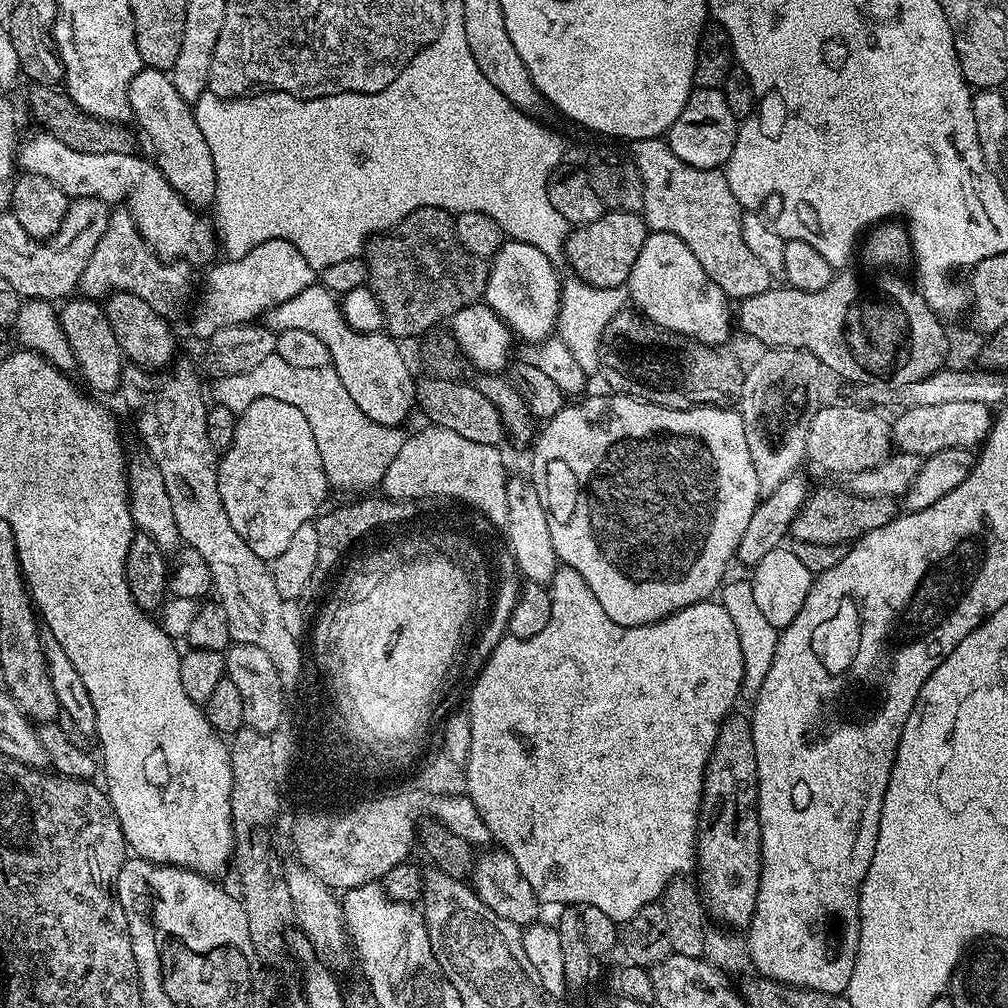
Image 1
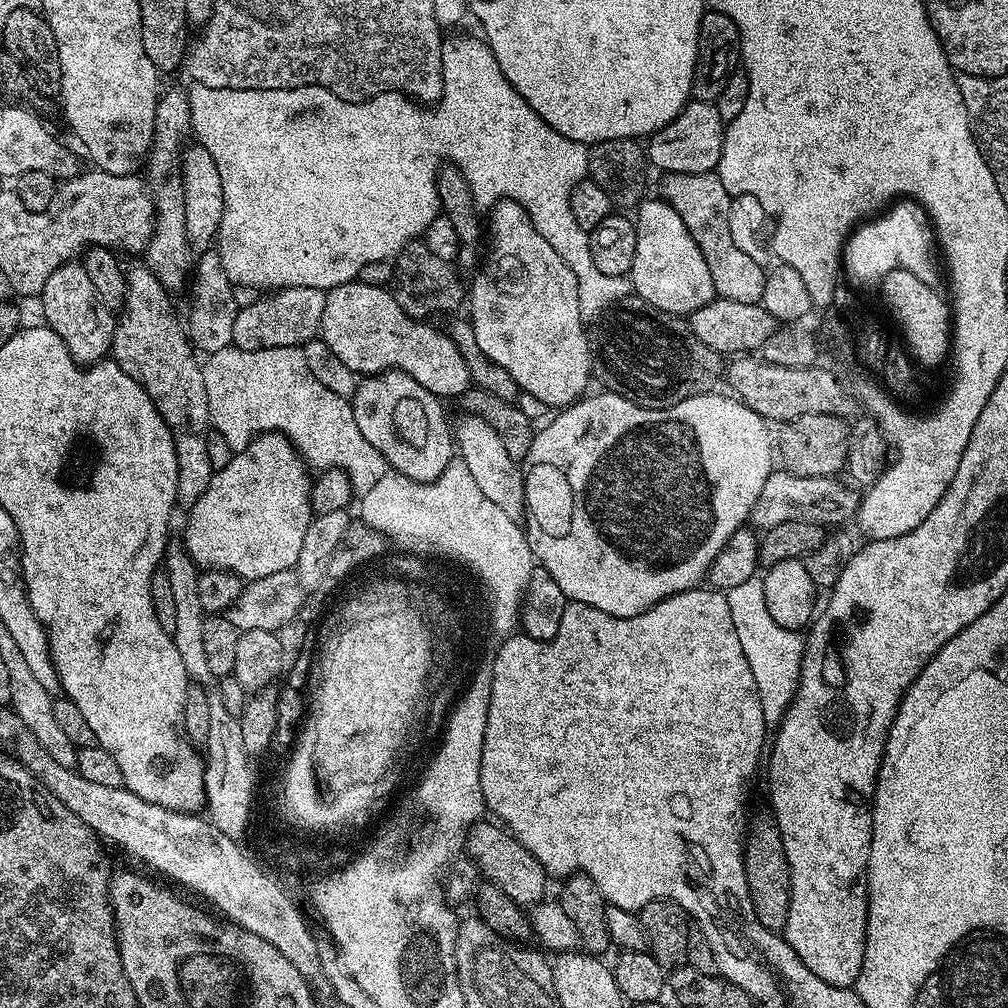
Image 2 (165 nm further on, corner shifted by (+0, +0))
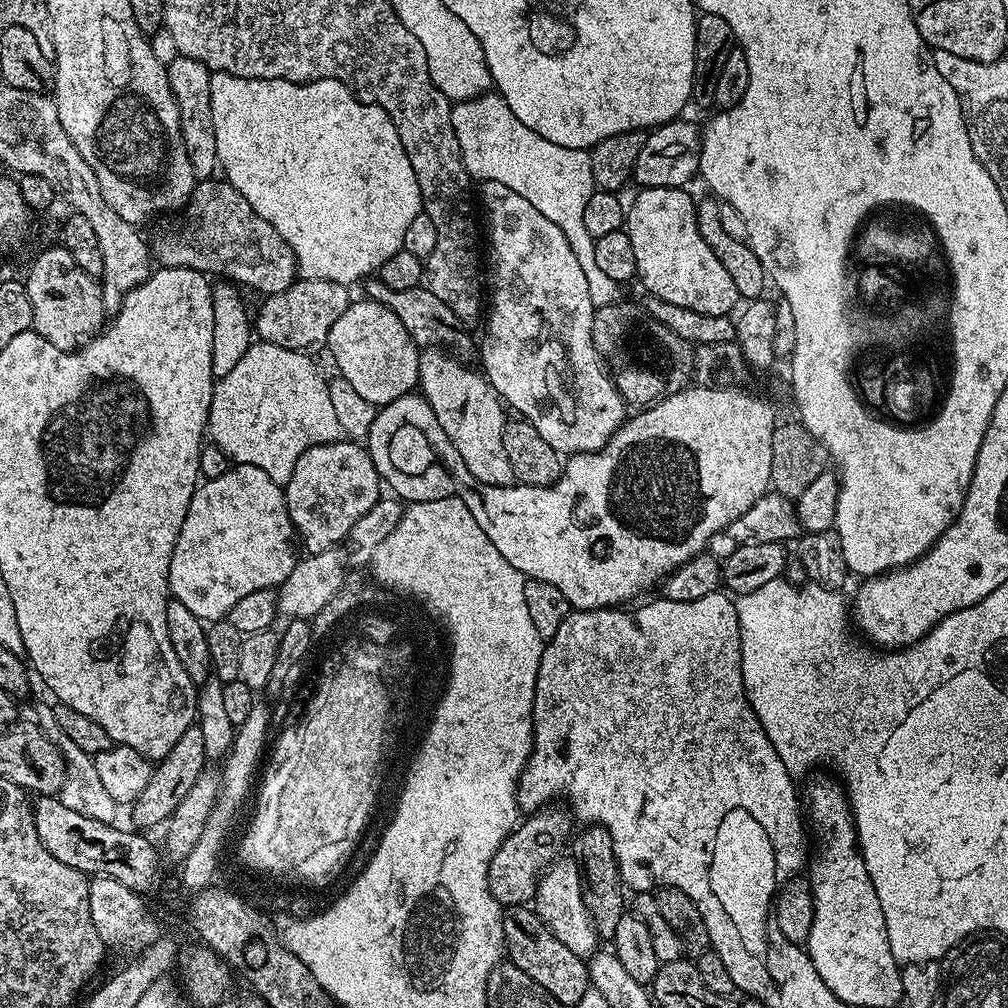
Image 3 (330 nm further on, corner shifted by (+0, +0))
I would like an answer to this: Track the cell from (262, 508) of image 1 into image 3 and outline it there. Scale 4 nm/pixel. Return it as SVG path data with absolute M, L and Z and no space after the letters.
M236 464L234 470L221 474L219 478L204 480L190 498L190 510L186 510L186 522L182 522L182 530L178 530L178 542L174 546L174 554L170 558L168 590L171 599L182 602L182 606L186 606L186 610L190 610L190 614L194 614L202 622L225 619L229 610L234 606L234 602L238 602L238 598L246 598L246 594L254 594L254 590L276 588L284 580L290 578L290 570L294 570L298 559L296 546L298 548L297 541L294 539L291 516L287 510L285 489L278 482L274 482L274 478L270 478L270 474L266 474L266 470L258 470L258 466L250 466L249 464Z

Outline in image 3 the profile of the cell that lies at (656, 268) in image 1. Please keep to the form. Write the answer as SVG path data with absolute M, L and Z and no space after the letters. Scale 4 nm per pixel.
M640 188L637 193L632 200L632 208L630 204L626 212L626 231L634 245L636 276L644 283L645 290L649 292L647 295L662 302L674 302L674 306L686 306L686 310L694 310L698 314L727 316L735 313L742 298L730 274L726 274L722 262L718 262L714 250L706 246L706 238L702 238L698 230L697 201L692 200L684 188Z

